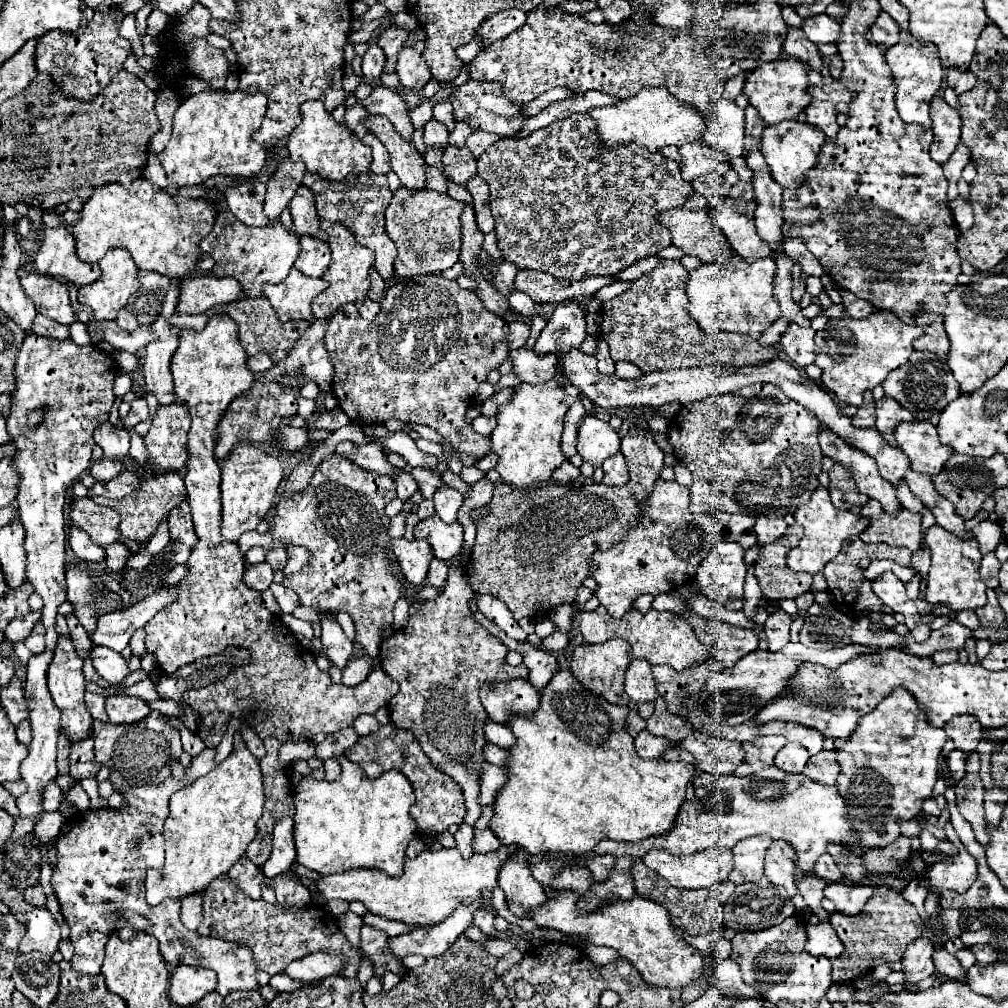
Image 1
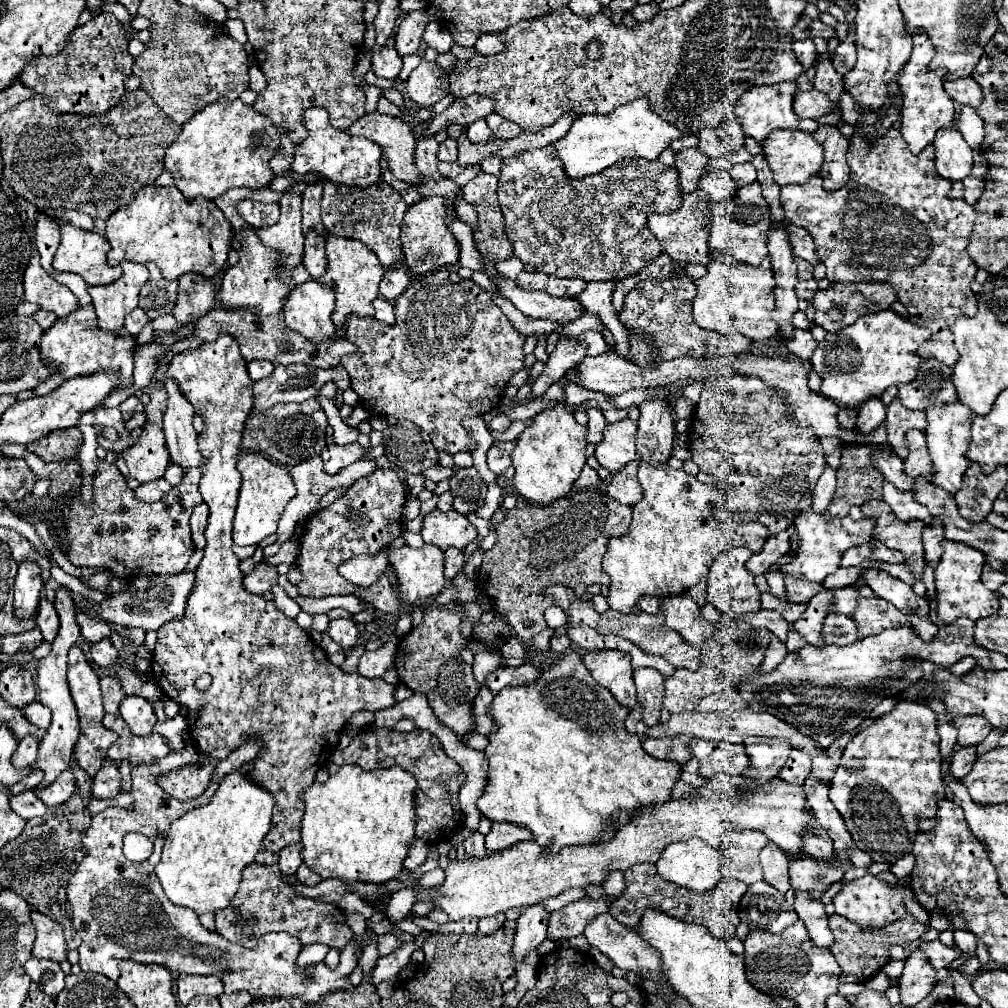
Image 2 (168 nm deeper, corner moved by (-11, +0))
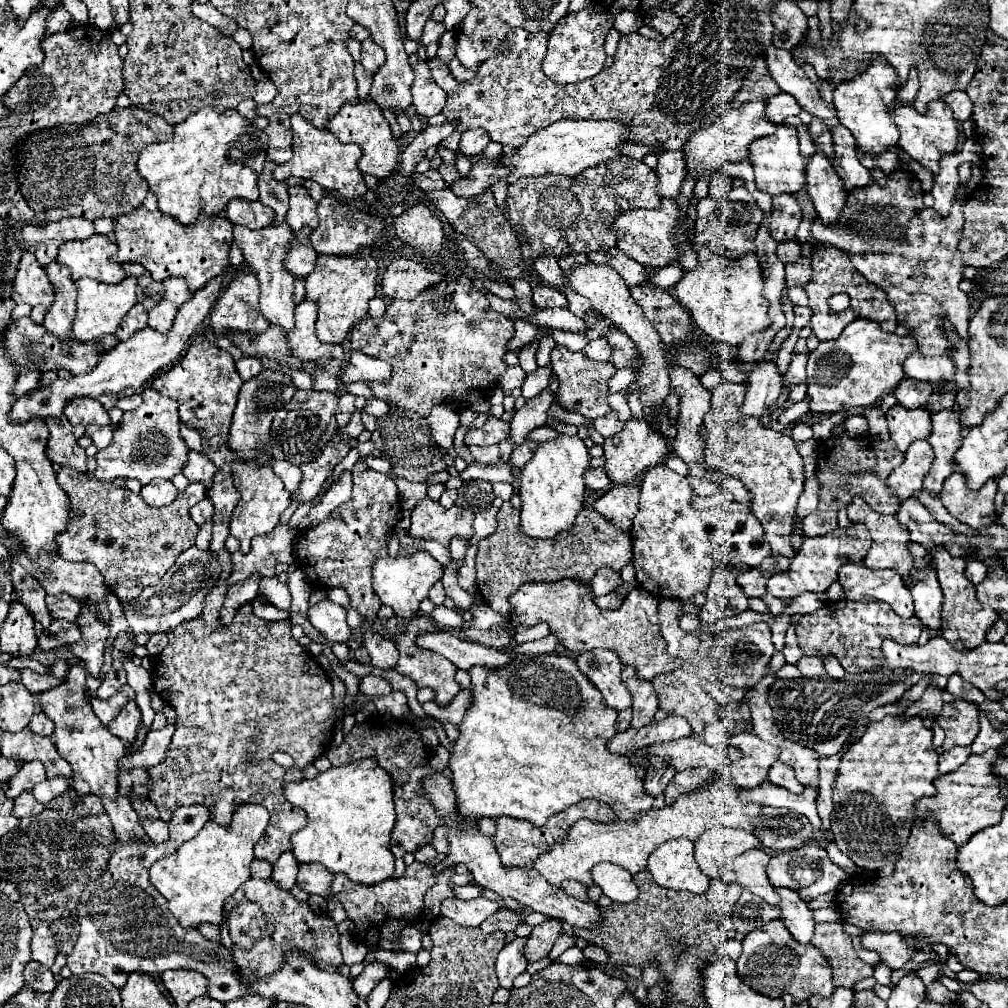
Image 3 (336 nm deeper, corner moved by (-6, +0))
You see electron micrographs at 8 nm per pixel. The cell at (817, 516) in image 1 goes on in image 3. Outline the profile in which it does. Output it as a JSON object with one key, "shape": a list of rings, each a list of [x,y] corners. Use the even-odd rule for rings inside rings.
{"shape":[[[851,525],[847,529],[839,527],[827,535],[821,537],[805,537],[801,549],[797,551],[795,559],[789,565],[787,573],[773,573],[767,579],[767,593],[779,599],[791,599],[797,597],[805,591],[813,591],[813,593],[825,593],[829,589],[831,583],[837,581],[837,573],[845,563],[853,563],[853,561],[863,561],[863,557],[867,555],[871,547],[871,539],[869,539],[869,531],[865,525]]]}

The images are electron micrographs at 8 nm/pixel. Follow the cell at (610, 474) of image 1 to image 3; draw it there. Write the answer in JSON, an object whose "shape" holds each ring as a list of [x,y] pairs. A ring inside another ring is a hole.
{"shape":[[[629,483],[629,485],[611,487],[603,497],[595,501],[593,509],[597,513],[603,513],[605,519],[613,521],[613,525],[619,531],[629,533],[631,521],[637,513],[637,505],[639,505],[639,485]]]}

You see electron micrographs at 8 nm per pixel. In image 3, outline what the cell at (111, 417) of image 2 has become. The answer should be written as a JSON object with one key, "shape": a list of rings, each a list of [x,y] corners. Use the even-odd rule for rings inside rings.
{"shape":[[[79,397],[79,401],[71,401],[71,405],[63,409],[63,415],[69,419],[71,425],[109,425],[107,409],[91,397]]]}

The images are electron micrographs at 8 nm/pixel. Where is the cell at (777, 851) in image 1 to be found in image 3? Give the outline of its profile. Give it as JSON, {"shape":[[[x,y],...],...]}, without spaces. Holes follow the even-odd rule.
{"shape":[[[749,849],[747,853],[739,855],[733,861],[733,873],[737,875],[735,883],[749,889],[751,893],[761,897],[763,901],[767,901],[771,905],[777,905],[779,895],[775,893],[773,885],[769,883],[767,875],[765,875],[767,861],[769,861],[769,855],[763,849]]]}

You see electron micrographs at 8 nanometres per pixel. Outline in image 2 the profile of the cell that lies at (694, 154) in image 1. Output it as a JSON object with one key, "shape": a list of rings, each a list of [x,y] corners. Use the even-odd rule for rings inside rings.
{"shape":[[[682,149],[682,151],[678,151],[674,167],[676,167],[678,173],[680,173],[678,183],[680,183],[682,193],[692,193],[692,191],[696,191],[698,181],[700,181],[700,177],[704,175],[704,169],[706,169],[708,161],[710,161],[708,155],[704,155],[704,153],[698,151],[698,149]]]}

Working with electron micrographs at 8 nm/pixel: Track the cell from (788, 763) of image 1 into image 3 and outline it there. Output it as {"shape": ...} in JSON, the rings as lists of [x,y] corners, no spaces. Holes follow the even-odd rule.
{"shape":[[[775,761],[773,763],[773,767],[769,769],[769,777],[767,777],[773,785],[777,785],[777,787],[785,787],[785,789],[789,789],[791,793],[803,793],[803,785],[795,779],[795,771],[791,769],[791,767],[787,767],[785,763],[781,763],[781,761]]]}

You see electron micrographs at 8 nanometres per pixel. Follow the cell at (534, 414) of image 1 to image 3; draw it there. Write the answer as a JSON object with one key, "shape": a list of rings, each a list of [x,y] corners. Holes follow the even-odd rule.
{"shape":[[[561,433],[555,441],[539,443],[533,459],[523,467],[519,477],[519,497],[523,501],[521,531],[527,537],[549,539],[575,523],[577,513],[585,503],[583,473],[587,471],[589,461],[591,455],[579,437]]]}

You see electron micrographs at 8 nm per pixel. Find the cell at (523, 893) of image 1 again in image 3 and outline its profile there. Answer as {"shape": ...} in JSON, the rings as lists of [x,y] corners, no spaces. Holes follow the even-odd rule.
{"shape":[[[515,939],[513,943],[505,945],[501,949],[501,953],[497,955],[495,961],[495,969],[497,969],[497,977],[499,977],[499,987],[505,989],[513,989],[513,979],[525,971],[527,961],[523,957],[523,947],[525,947],[527,939]]]}

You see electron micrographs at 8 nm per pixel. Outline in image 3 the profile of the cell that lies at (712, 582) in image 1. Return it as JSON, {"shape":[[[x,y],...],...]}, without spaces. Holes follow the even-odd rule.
{"shape":[[[733,567],[717,569],[705,595],[707,595],[707,601],[699,611],[699,619],[705,625],[717,623],[725,617],[743,613],[747,609],[747,597],[743,595],[743,591],[735,581]]]}

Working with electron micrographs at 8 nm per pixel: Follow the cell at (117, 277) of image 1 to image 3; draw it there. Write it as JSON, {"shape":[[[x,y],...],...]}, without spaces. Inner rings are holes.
{"shape":[[[127,277],[123,283],[117,283],[117,285],[99,283],[99,281],[93,281],[93,279],[79,279],[77,289],[79,289],[77,313],[75,313],[71,335],[73,335],[73,339],[77,339],[81,343],[89,343],[89,341],[101,337],[101,335],[115,333],[119,323],[123,321],[123,317],[137,303],[135,301],[135,289],[137,289],[135,277]]]}

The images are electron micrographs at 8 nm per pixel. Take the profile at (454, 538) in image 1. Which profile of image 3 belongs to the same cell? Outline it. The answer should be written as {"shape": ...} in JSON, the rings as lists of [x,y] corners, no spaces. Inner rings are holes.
{"shape":[[[429,497],[421,499],[415,509],[411,511],[411,527],[409,527],[409,535],[415,539],[433,539],[445,547],[449,547],[449,541],[457,535],[465,535],[465,537],[473,537],[473,513],[467,509],[461,509],[457,505],[453,505],[451,509],[443,509],[439,501],[433,501]]]}

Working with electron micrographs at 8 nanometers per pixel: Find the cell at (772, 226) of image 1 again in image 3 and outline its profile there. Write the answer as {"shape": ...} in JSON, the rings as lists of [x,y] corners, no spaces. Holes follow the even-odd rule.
{"shape":[[[767,357],[751,371],[751,383],[747,387],[745,401],[741,405],[741,419],[755,417],[763,427],[781,431],[783,425],[771,421],[767,409],[775,405],[781,393],[781,377],[777,373],[777,363]]]}

